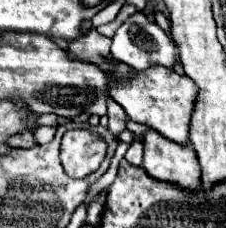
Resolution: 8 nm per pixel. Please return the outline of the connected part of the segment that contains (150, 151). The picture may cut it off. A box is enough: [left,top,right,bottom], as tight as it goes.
[144,133,200,191]

